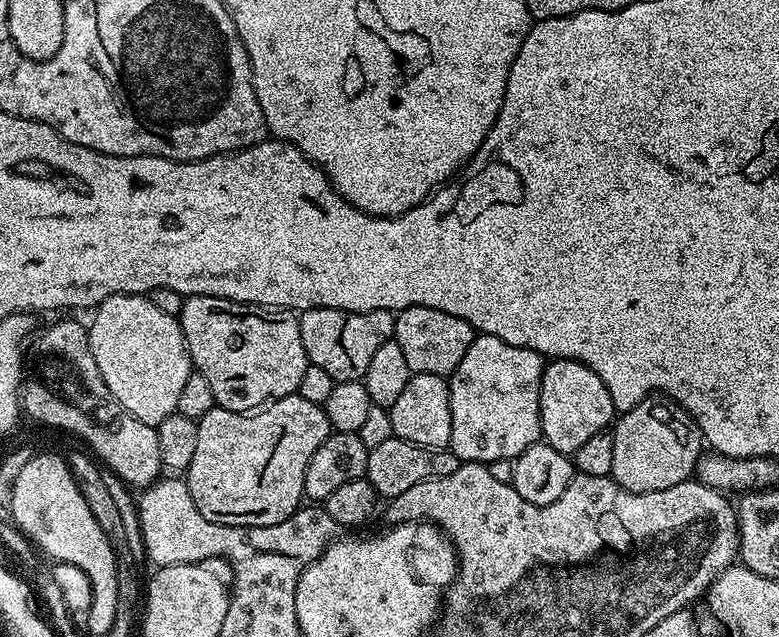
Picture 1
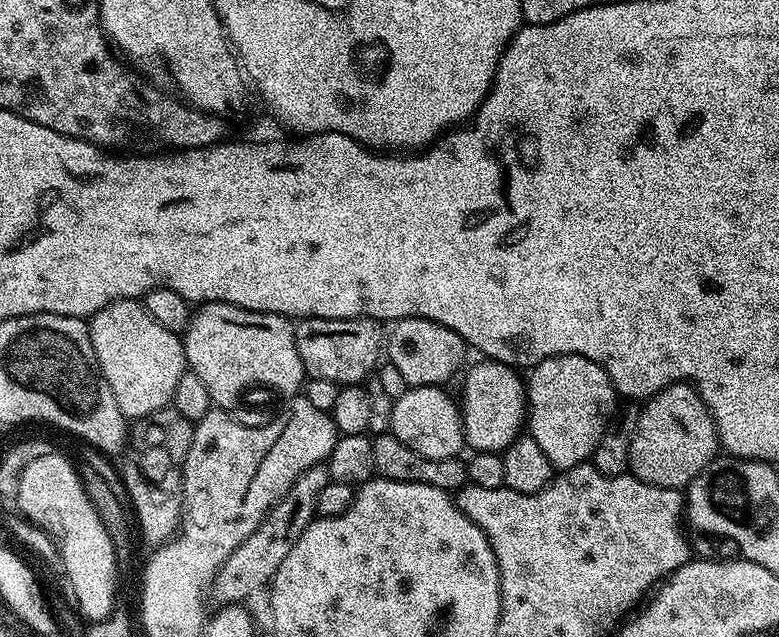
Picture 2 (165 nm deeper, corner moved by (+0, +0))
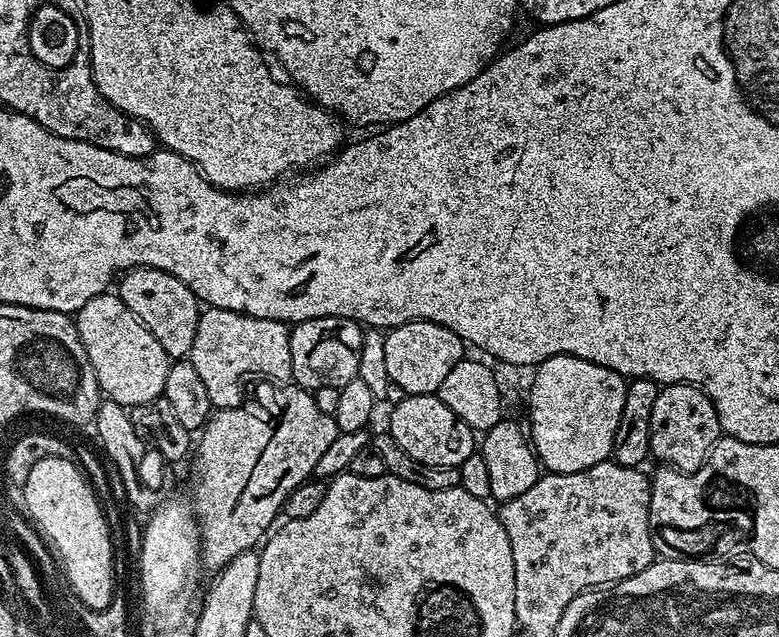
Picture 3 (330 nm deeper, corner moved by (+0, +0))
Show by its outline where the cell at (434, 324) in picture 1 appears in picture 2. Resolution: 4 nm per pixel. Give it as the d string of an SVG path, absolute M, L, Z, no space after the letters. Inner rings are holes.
M411 316L405 320L395 321L391 325L392 329L386 332L386 360L387 363L393 364L395 369L402 374L407 387L417 388L418 386L444 386L447 380L461 371L460 363L464 360L466 345L464 339L454 330L442 326L433 320L423 320L421 316Z

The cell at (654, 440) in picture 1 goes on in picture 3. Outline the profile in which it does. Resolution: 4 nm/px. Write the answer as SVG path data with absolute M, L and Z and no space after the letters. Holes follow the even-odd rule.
M666 384L660 388L658 398L654 398L654 414L650 414L650 453L660 459L661 465L676 468L685 474L697 472L711 456L712 447L721 435L718 414L703 388L694 384Z

